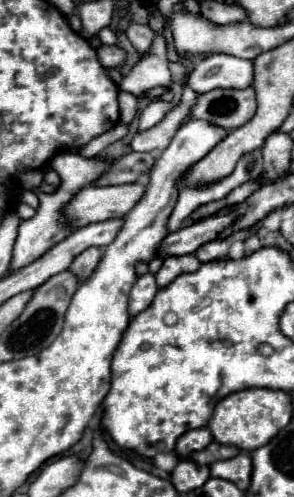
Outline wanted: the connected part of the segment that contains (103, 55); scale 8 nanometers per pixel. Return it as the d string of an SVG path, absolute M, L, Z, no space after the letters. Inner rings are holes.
M100 44L96 48L96 56L98 56L98 62L104 68L118 68L124 62L124 52L118 46L104 46L104 44Z

